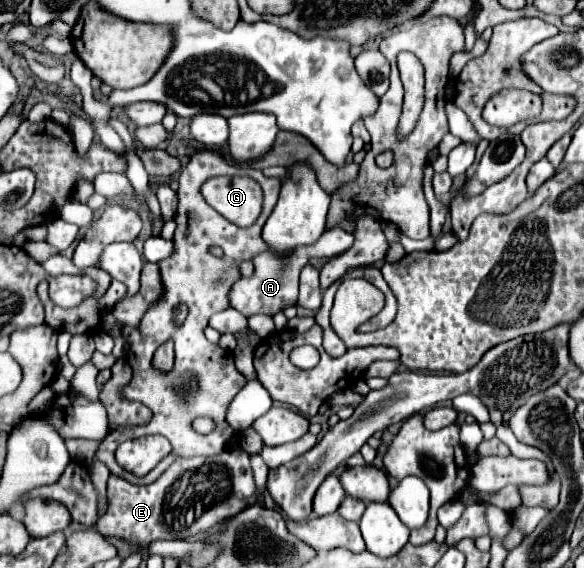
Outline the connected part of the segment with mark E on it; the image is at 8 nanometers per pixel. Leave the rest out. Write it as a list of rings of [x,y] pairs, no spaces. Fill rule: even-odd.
[[[243,448],[223,450],[209,458],[177,458],[161,478],[149,486],[133,486],[119,476],[109,476],[109,508],[97,522],[97,530],[107,536],[125,538],[139,548],[147,548],[153,540],[183,540],[215,528],[221,520],[245,510],[255,492],[257,486],[251,472],[251,460]],[[189,512],[193,514],[191,524]]]

